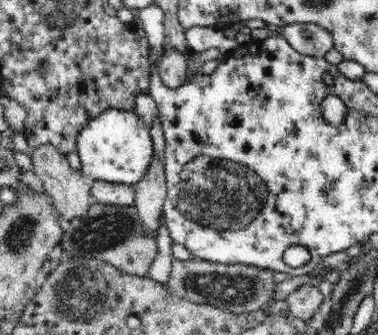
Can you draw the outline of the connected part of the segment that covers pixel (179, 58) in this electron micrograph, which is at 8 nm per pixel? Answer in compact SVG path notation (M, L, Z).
M168 48L162 51L162 56L158 62L158 74L162 82L172 90L176 88L187 88L190 79L188 75L188 51L185 48Z

